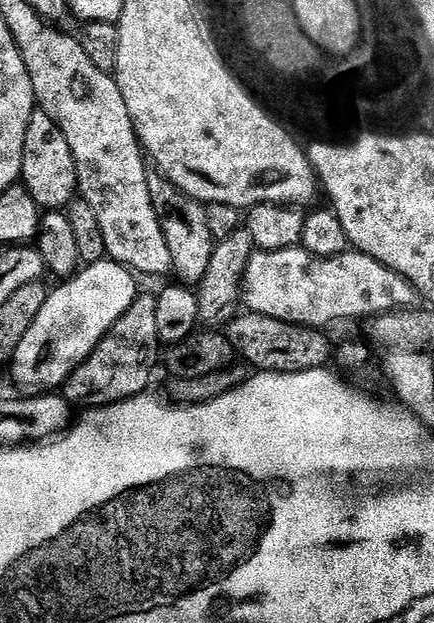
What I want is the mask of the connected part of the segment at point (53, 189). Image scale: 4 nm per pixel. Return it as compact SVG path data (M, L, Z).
M34 111L27 126L27 138L23 142L23 162L20 183L29 191L31 198L41 210L65 210L78 195L77 171L71 146L63 138L63 130L47 113Z

